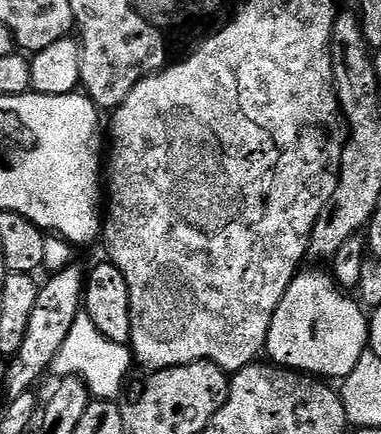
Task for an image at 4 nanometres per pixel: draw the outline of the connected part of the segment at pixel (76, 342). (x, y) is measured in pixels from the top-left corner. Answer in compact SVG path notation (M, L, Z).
M81 315L73 323L69 335L65 335L65 343L61 343L61 351L57 351L50 372L56 373L56 378L59 379L79 377L87 385L88 394L92 398L113 401L124 392L131 365L133 366L133 354L130 348L105 339L105 335L101 335L101 331L93 327L90 319Z

